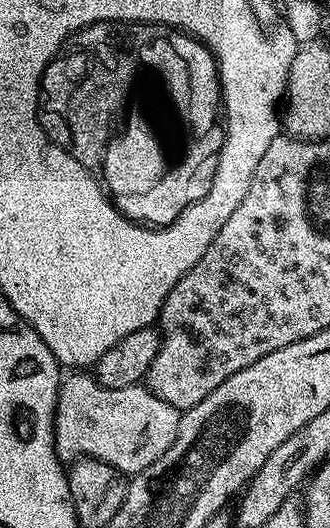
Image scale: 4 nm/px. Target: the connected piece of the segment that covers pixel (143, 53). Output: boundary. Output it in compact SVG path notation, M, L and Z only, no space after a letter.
M98 21L96 25L90 25L80 29L78 33L71 34L67 39L66 45L56 53L55 57L45 67L41 84L41 105L46 109L39 115L39 124L42 126L44 136L57 145L62 146L67 153L76 157L86 169L93 174L104 190L109 194L114 206L133 222L146 223L151 227L162 227L172 225L181 215L181 211L187 208L193 200L191 184L195 181L195 172L203 165L203 160L214 158L217 153L216 142L206 141L207 129L199 125L195 130L191 130L191 125L187 121L179 122L173 114L167 110L167 105L179 105L182 101L187 101L191 97L191 105L199 109L204 105L211 109L215 105L215 96L220 96L221 82L217 72L217 62L211 56L211 50L202 41L174 28L158 23L136 23L134 21Z

